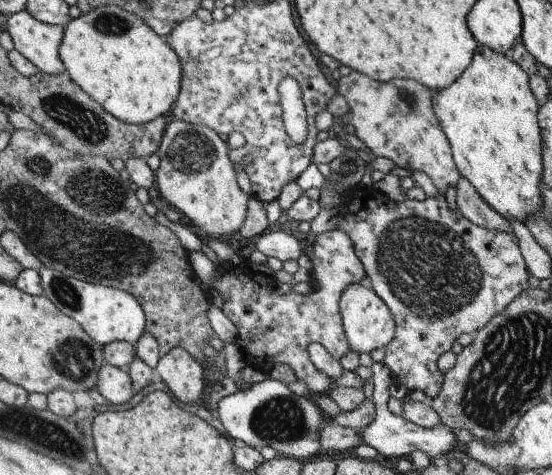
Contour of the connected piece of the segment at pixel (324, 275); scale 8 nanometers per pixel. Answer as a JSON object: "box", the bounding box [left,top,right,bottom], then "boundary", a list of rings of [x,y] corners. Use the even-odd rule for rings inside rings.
{"box":[212,229,367,396],"boundary":[[[339,229],[317,234],[315,244],[305,259],[306,263],[310,265],[309,278],[313,287],[313,291],[309,295],[299,295],[293,291],[279,295],[274,292],[277,281],[273,275],[268,282],[267,278],[257,279],[257,276],[251,271],[245,273],[245,271],[239,271],[239,269],[224,264],[216,267],[215,281],[213,281],[212,287],[217,289],[219,295],[223,297],[222,311],[235,325],[238,344],[247,364],[254,364],[267,372],[275,365],[289,365],[295,372],[296,378],[307,383],[313,396],[325,395],[332,386],[336,385],[331,377],[315,368],[309,358],[307,347],[311,343],[319,343],[331,355],[331,358],[337,359],[337,361],[350,351],[340,315],[340,295],[353,283],[363,283],[367,280],[363,265],[355,254],[353,245],[351,237]]]}

